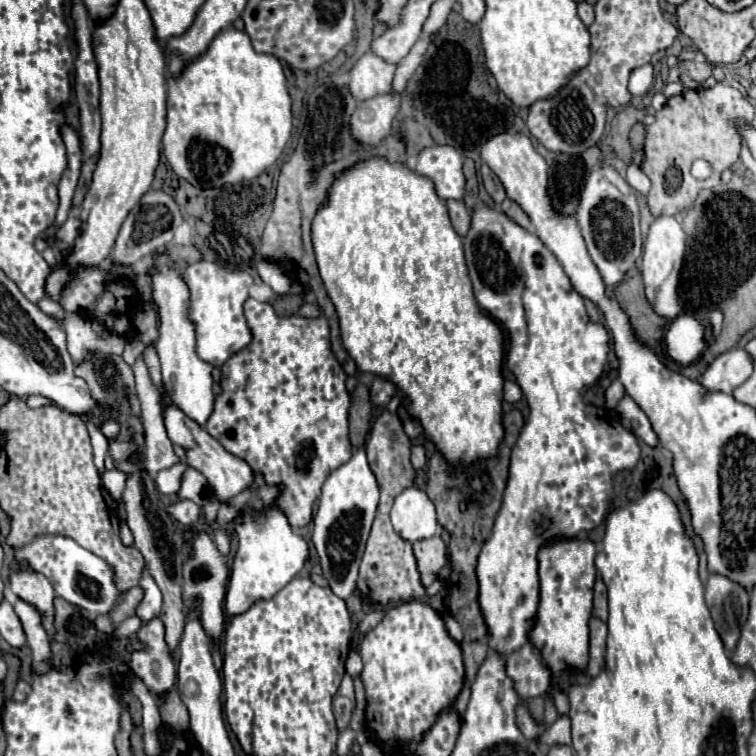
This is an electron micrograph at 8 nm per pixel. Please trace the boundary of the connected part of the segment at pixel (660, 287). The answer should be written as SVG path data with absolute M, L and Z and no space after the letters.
M659 216L647 234L647 240L643 244L643 262L641 262L641 276L643 276L643 286L645 286L645 298L653 306L653 310L671 322L679 312L679 300L677 300L677 278L683 266L683 256L685 256L685 232L681 222L675 216Z

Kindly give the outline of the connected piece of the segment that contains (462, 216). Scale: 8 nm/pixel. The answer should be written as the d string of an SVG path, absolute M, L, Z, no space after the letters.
M447 200L447 210L449 210L449 218L451 218L451 224L455 228L455 232L459 236L465 236L467 230L469 230L469 224L471 224L471 214L465 206L463 200Z

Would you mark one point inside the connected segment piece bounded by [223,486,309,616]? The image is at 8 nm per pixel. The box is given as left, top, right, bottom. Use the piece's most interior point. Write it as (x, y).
(270, 554)

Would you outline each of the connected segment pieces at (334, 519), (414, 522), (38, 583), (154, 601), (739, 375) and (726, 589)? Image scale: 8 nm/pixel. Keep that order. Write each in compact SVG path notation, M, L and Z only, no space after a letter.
M359 448L355 450L355 454L347 464L331 472L329 478L325 480L317 514L313 518L313 536L311 536L323 576L327 578L333 594L337 594L343 600L347 600L355 592L357 570L377 512L377 502L379 502L377 480L369 470L365 448Z
M407 488L395 498L391 510L391 524L395 532L411 544L423 538L437 536L441 530L433 502L419 488Z
M21 568L21 572L13 572L9 576L9 586L11 590L23 598L25 602L33 604L41 614L43 614L43 624L49 634L49 638L55 636L53 632L53 586L45 576L37 576L37 572L29 572L29 568Z
M143 572L139 586L145 590L145 596L143 596L143 600L141 600L139 608L137 608L137 616L139 616L143 622L147 622L147 620L151 620L151 618L155 618L155 616L161 614L163 596L161 596L159 586L155 584L155 580L153 580L147 572Z
M733 348L717 356L703 372L699 382L705 390L733 394L733 390L741 386L751 374L753 374L753 362L749 354L743 348Z
M711 574L705 586L705 602L711 610L715 628L725 644L725 650L733 652L749 612L747 590L725 576Z

